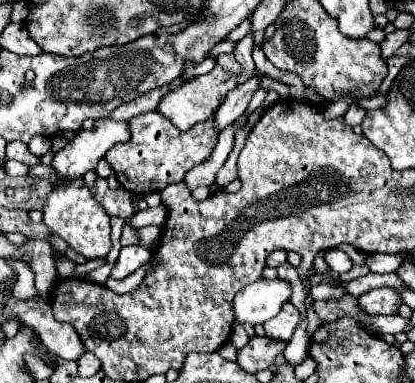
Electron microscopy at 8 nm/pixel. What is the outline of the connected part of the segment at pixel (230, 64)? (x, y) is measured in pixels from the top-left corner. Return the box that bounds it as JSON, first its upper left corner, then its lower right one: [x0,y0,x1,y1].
[217,54,241,76]

